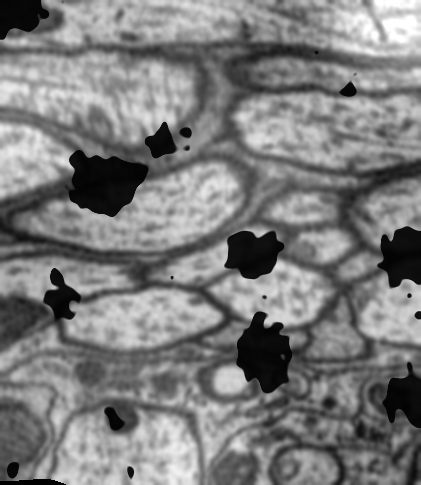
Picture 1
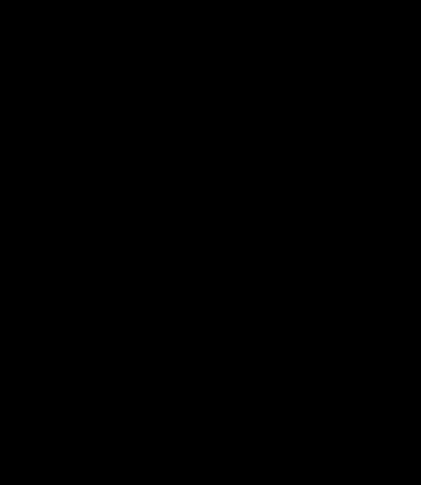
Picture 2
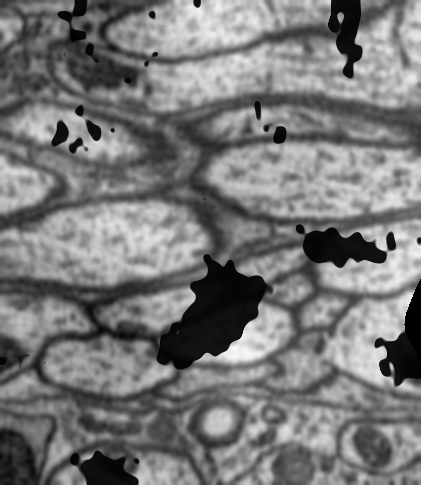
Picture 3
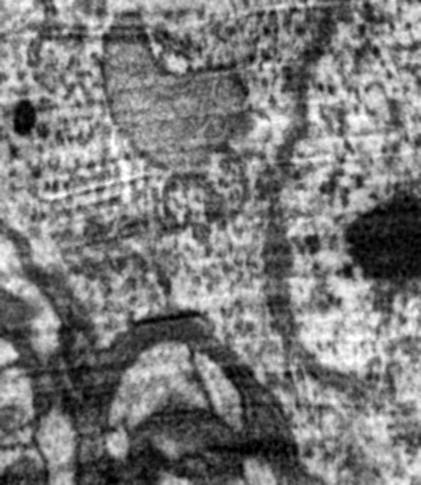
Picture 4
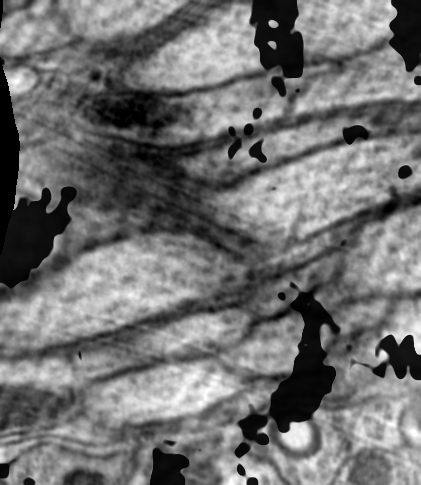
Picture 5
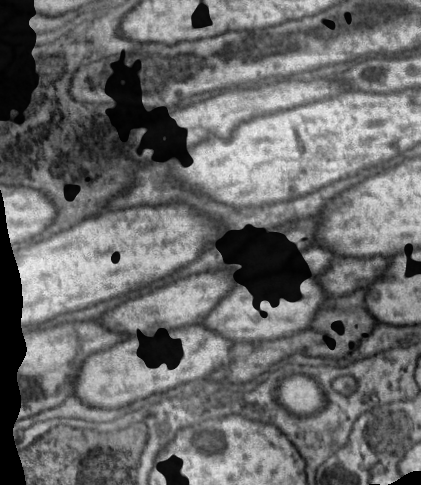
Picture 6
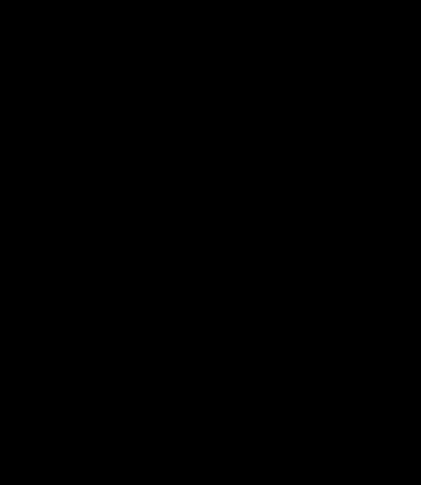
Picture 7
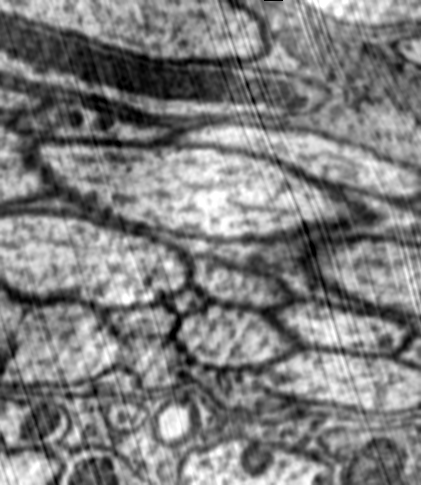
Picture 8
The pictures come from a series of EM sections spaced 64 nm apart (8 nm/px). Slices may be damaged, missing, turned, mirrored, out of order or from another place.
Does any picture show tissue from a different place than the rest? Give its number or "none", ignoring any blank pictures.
4

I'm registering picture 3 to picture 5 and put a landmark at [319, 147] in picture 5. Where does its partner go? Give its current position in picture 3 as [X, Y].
[291, 134]

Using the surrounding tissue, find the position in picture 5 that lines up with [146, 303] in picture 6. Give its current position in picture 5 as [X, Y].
[146, 336]

